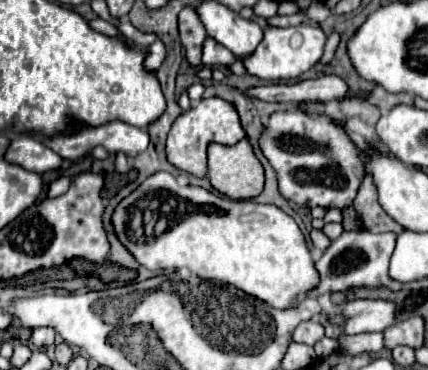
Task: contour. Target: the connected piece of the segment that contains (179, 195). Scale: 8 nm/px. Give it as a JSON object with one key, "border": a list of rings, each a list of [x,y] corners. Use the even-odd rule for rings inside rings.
{"border":[[[158,172],[142,182],[114,212],[114,230],[120,242],[148,270],[188,268],[200,278],[232,284],[246,294],[264,300],[274,308],[292,308],[304,294],[318,286],[320,274],[314,268],[314,258],[306,246],[304,234],[292,216],[274,204],[254,204],[252,200],[232,200],[216,196],[198,186],[180,186],[168,172]]]}

